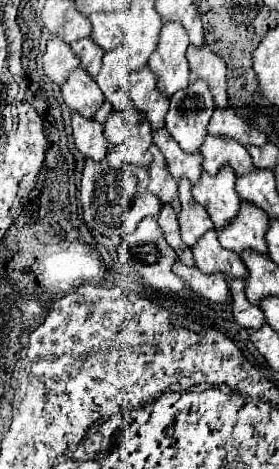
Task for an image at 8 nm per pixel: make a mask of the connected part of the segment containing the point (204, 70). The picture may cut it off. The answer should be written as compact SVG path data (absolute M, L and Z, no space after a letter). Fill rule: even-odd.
M206 46L202 48L188 48L188 64L190 64L190 74L194 78L206 80L208 90L214 96L216 108L224 110L228 106L228 96L226 96L226 64L210 52Z

